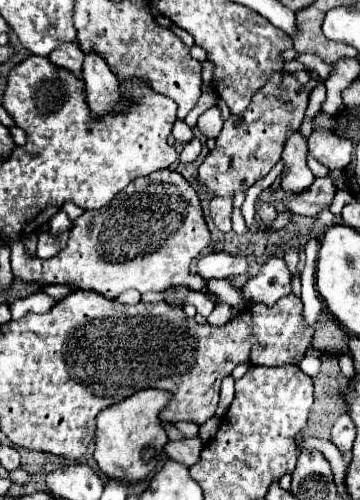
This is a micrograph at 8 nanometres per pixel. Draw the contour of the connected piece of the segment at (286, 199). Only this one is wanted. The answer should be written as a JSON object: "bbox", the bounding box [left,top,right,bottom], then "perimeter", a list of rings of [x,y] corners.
{"bbox":[274,175,336,215],"perimeter":[[[326,175],[322,179],[316,179],[306,191],[290,193],[282,191],[274,203],[282,205],[284,209],[296,213],[296,215],[316,215],[320,209],[326,209],[336,193],[336,187],[332,185],[332,179]]]}

